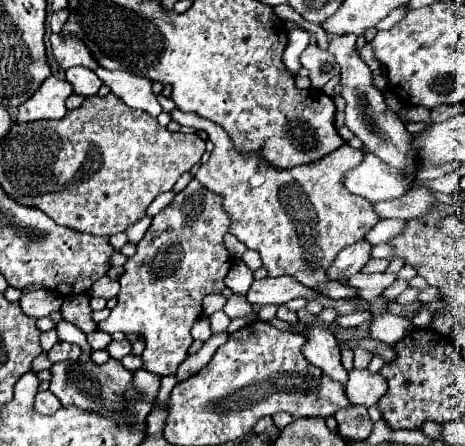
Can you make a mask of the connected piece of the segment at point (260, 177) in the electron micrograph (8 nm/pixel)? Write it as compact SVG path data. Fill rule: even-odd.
M174 109L170 117L180 125L208 133L208 139L214 143L214 153L206 165L198 169L196 179L208 191L224 197L224 211L232 221L230 233L248 249L260 253L270 277L292 275L308 287L330 283L328 269L336 255L346 245L362 239L380 221L368 199L354 195L344 187L344 175L364 159L362 151L352 149L348 143L328 155L328 159L320 159L320 163L282 171L266 165L256 155L238 153L222 127L196 113Z

